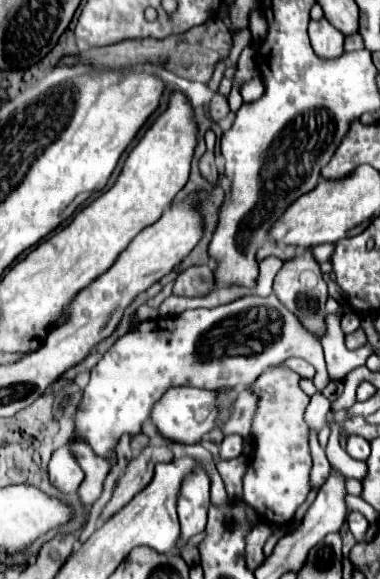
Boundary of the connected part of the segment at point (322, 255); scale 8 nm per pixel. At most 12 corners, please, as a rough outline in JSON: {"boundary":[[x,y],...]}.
{"boundary":[[319,244],[311,248],[319,264],[327,262],[333,252],[331,244]]}

